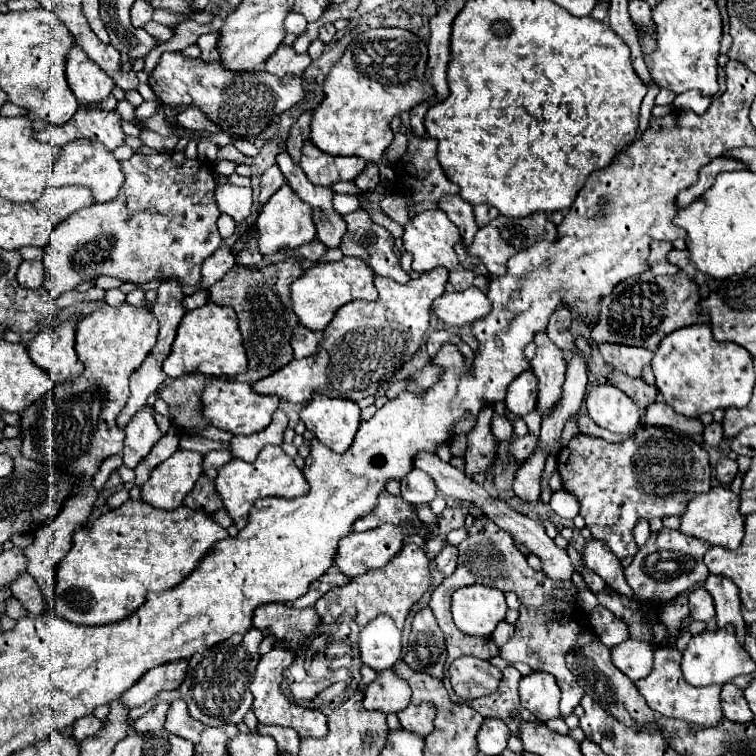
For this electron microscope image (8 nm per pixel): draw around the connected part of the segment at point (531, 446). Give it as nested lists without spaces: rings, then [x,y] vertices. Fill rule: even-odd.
[[[526,434],[522,438],[514,436],[512,446],[510,446],[510,454],[516,460],[526,460],[526,458],[530,458],[534,454],[536,448],[538,448],[538,436],[534,436],[534,434]]]

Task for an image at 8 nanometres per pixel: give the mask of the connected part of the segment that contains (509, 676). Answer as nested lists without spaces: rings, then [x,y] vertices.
[[[508,666],[502,674],[502,682],[500,682],[498,690],[494,694],[470,700],[470,706],[476,712],[480,712],[484,718],[504,720],[506,726],[512,730],[512,734],[516,734],[520,720],[536,722],[536,718],[526,708],[520,706],[520,698],[518,698],[520,678],[522,678],[522,674],[514,666]]]

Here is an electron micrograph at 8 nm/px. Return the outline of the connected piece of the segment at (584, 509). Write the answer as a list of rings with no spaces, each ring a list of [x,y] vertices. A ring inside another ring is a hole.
[[[646,426],[634,432],[628,440],[610,444],[602,438],[578,434],[558,452],[558,472],[562,476],[562,486],[566,492],[578,498],[580,516],[586,520],[592,536],[604,540],[610,550],[622,560],[626,556],[634,556],[638,546],[632,536],[632,528],[638,518],[664,518],[664,516],[682,516],[688,502],[700,494],[708,492],[712,484],[712,468],[708,460],[708,452],[700,448],[692,438],[682,436],[674,430]]]

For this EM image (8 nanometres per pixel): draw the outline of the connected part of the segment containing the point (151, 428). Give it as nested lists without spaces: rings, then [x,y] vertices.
[[[150,404],[132,416],[124,432],[126,432],[126,440],[124,440],[122,458],[124,458],[124,466],[128,468],[134,468],[150,452],[150,448],[162,438],[162,432],[158,430],[158,424],[154,420],[154,408]]]

